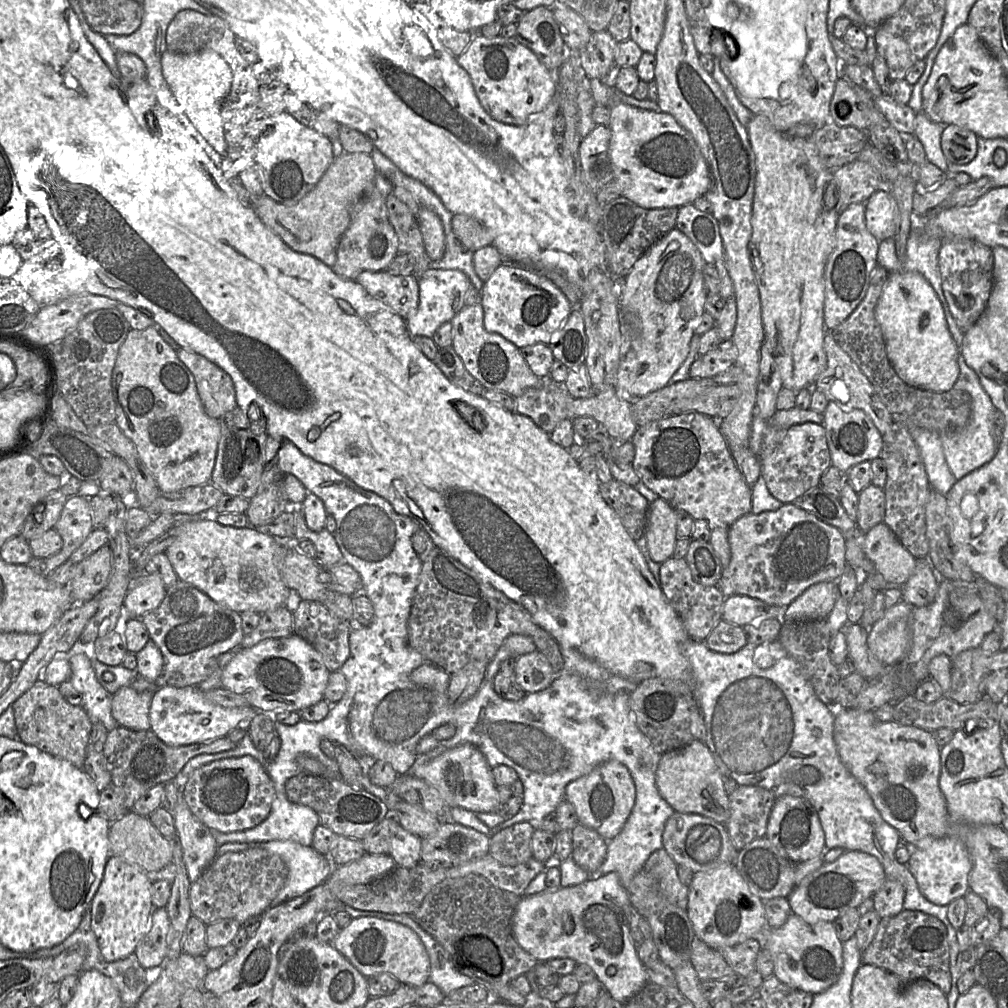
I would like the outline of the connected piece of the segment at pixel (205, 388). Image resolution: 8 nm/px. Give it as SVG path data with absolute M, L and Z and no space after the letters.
M181 346L176 355L192 373L206 415L219 420L237 406L234 384L226 371Z

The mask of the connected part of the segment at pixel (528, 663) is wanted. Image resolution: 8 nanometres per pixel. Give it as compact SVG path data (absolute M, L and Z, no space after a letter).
M538 650L517 658L515 678L527 693L541 691L557 678L547 658Z

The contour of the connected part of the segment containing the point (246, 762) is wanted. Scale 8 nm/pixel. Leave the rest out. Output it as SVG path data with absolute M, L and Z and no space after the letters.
M248 755L202 765L184 787L184 799L192 814L210 830L223 833L248 830L263 822L271 811L274 794L264 766Z

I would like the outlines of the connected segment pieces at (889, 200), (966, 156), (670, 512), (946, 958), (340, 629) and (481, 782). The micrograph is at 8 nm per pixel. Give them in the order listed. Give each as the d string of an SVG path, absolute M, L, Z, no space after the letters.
M884 190L877 191L866 201L866 227L879 242L896 233L895 209L893 196Z
M948 125L941 135L941 149L947 160L957 165L966 165L977 154L977 135L956 125Z
M664 499L652 502L647 511L645 528L651 558L662 564L672 557L676 541L676 510Z
M902 910L895 916L881 919L876 934L861 960L896 975L905 984L925 979L945 995L951 989L950 948L945 925L936 917L920 911Z
M302 600L293 612L293 633L306 640L322 657L330 672L339 671L350 656L352 624L330 613L321 602Z
M465 743L444 751L415 769L413 775L437 789L450 808L462 807L473 812L500 812L502 803L496 790L492 768L485 755L473 744Z

